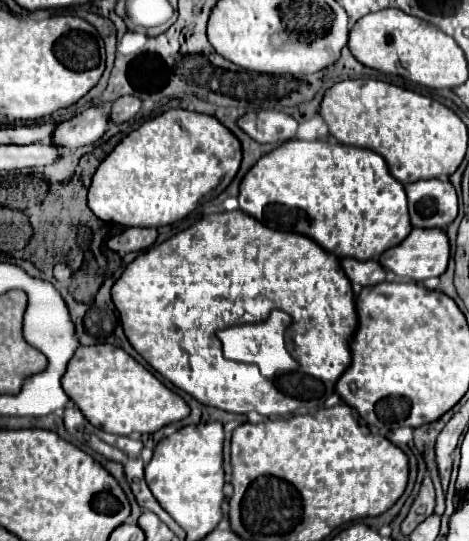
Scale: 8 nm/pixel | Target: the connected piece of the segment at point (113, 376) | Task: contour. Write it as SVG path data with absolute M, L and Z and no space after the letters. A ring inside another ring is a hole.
M109 343L80 347L68 363L62 387L92 425L114 435L156 433L164 425L190 415L190 407L180 395L162 385L124 349Z

